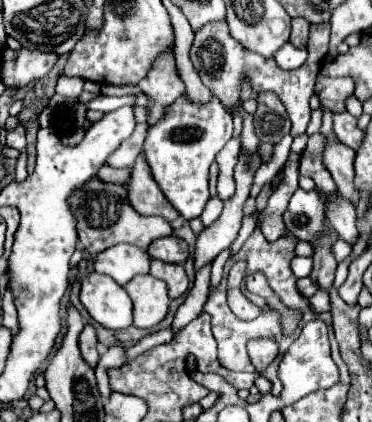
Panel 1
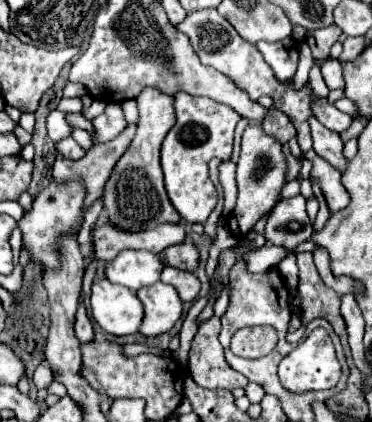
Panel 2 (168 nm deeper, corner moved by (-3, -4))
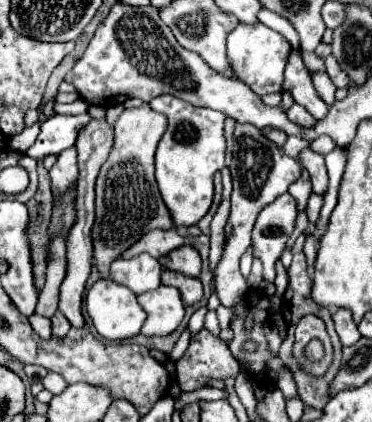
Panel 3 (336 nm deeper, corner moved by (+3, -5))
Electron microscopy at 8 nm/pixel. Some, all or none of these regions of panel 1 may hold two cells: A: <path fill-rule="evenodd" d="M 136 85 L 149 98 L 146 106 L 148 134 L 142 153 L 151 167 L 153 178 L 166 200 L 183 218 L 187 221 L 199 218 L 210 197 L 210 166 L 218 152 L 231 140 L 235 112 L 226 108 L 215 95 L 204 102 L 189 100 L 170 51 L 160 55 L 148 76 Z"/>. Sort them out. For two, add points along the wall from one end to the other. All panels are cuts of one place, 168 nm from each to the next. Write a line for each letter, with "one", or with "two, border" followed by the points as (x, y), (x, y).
A: two, border (184, 95), (180, 95), (167, 108), (164, 115), (148, 129)

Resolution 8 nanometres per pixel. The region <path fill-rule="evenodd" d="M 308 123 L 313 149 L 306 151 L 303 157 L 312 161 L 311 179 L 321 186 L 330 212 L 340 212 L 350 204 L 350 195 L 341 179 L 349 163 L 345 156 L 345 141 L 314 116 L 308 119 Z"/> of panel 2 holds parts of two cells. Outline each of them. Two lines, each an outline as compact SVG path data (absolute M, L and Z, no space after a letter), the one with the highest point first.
M314 116L308 119L308 123L317 156L327 160L328 164L342 174L346 171L349 160L345 156L345 141L342 141L341 135L323 126Z
M314 149L306 151L303 157L312 161L311 179L321 186L330 212L340 212L343 208L347 208L350 204L350 195L342 184L342 174L328 164L327 160L317 156Z

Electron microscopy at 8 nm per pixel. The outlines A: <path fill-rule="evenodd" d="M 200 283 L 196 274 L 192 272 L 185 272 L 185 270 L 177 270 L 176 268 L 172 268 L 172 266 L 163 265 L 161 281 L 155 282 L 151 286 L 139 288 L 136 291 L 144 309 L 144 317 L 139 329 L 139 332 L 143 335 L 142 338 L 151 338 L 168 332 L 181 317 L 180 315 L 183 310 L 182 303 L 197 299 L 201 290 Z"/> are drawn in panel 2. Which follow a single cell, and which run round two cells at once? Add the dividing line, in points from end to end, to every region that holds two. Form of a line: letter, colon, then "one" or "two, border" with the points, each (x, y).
A: two, border (161, 281), (170, 284), (182, 302)

